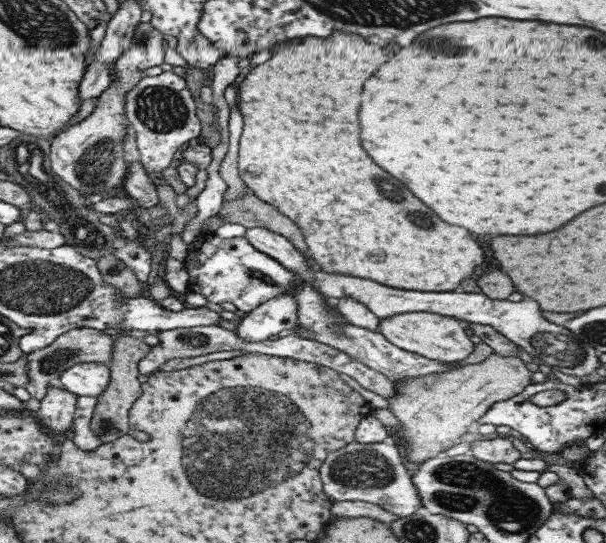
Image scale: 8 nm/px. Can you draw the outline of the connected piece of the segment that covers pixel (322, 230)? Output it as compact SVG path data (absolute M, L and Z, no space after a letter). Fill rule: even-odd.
M334 30L326 38L304 36L296 45L288 41L276 45L270 56L252 68L236 88L236 105L243 122L237 171L247 188L300 228L307 252L322 272L368 278L400 290L452 292L459 289L460 282L484 264L482 248L464 228L438 220L396 178L380 170L366 156L358 140L358 94L364 80L386 62L384 48L368 44L360 36Z

